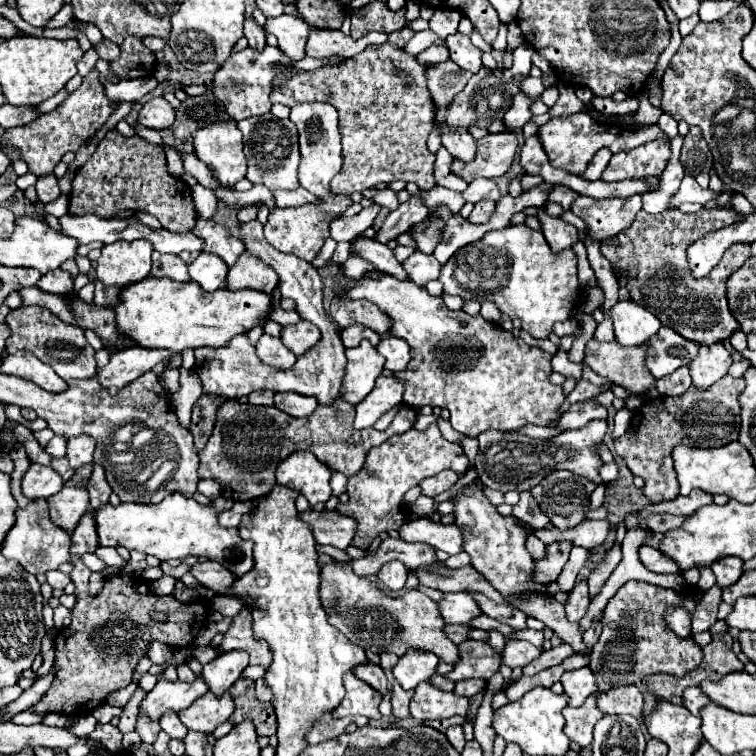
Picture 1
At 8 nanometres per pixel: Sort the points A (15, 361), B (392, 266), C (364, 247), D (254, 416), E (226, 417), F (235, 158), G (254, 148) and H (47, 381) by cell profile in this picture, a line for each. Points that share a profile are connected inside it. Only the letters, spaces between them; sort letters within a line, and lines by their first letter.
A H
B C
D E
F
G

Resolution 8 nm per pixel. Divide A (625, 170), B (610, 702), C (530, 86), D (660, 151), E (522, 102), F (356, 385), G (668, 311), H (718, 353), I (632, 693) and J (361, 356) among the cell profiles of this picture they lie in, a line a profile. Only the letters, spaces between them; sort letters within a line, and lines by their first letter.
A D
B I
C
E
F J
G
H

